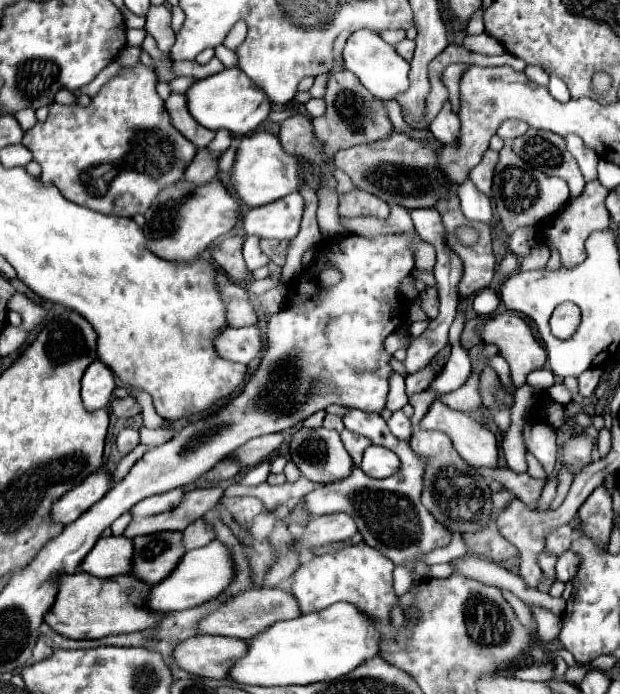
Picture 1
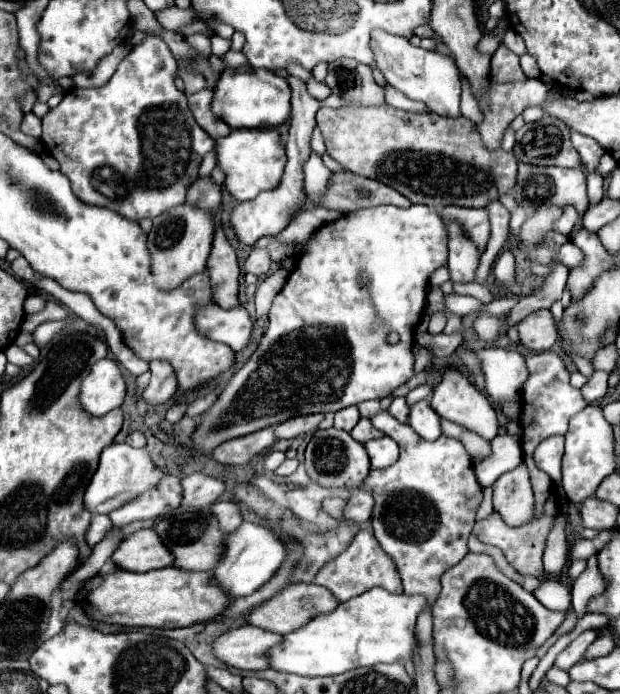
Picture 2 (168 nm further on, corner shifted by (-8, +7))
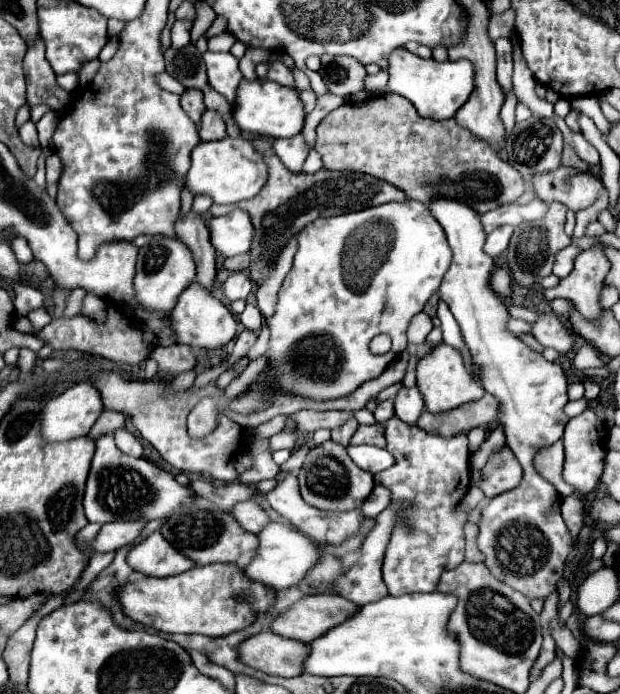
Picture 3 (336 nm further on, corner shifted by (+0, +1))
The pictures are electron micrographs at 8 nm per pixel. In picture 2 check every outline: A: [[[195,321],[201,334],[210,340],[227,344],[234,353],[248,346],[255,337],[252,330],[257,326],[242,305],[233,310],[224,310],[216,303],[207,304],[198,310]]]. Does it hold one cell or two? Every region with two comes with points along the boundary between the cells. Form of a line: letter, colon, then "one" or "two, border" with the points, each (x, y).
A: one

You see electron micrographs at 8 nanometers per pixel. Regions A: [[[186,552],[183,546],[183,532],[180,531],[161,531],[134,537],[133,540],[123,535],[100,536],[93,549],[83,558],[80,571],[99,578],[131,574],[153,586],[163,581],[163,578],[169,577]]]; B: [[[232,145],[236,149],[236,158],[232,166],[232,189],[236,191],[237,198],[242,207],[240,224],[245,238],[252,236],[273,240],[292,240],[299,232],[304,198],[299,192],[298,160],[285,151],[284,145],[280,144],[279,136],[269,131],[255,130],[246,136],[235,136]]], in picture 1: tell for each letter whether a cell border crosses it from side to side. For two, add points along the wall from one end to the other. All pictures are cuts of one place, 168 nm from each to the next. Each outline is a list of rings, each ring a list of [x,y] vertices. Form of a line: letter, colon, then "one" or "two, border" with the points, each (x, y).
A: two, border (133, 540), (134, 551), (131, 574)
B: two, border (298, 191), (289, 192), (266, 204), (246, 208)

